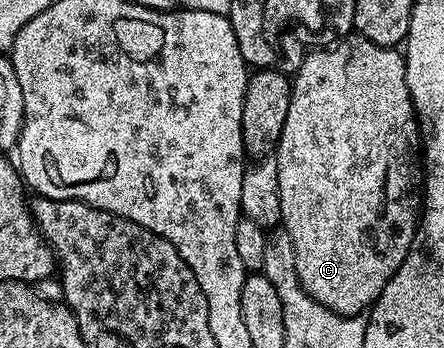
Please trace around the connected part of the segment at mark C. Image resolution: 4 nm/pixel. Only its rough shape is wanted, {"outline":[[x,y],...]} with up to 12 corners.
{"outline":[[309,51],[274,154],[294,267],[371,310],[422,216],[404,53]]}

